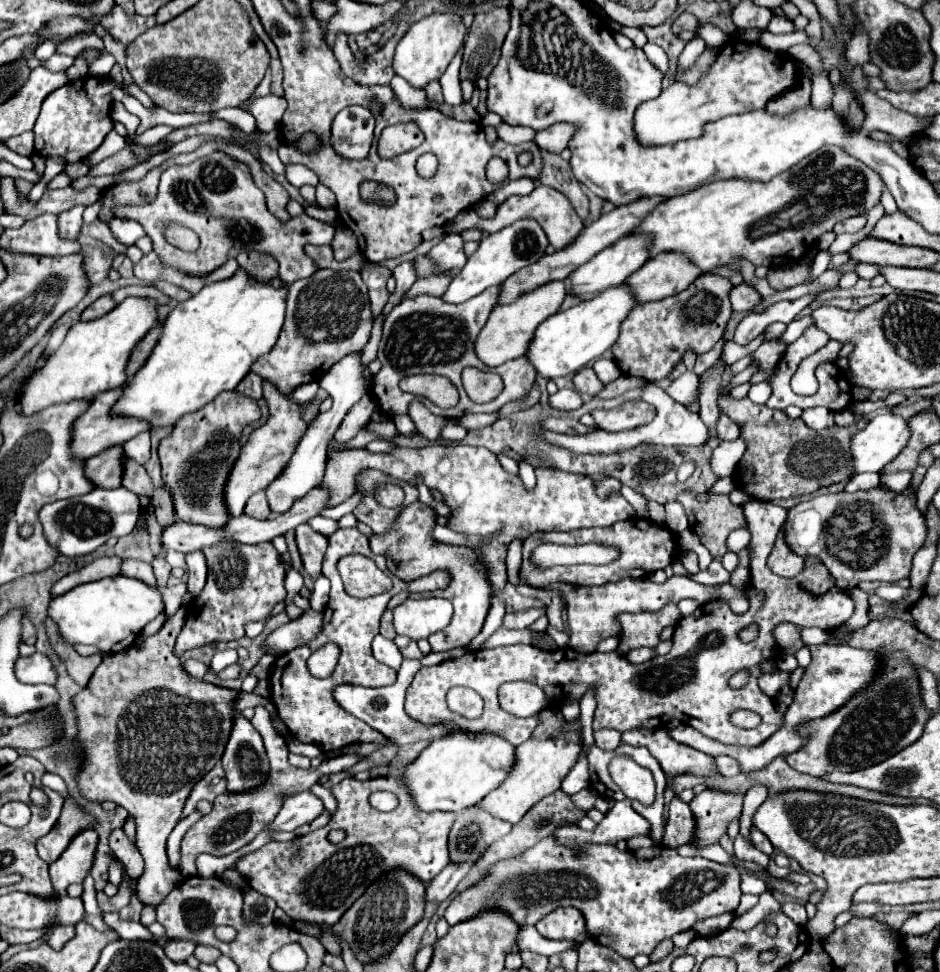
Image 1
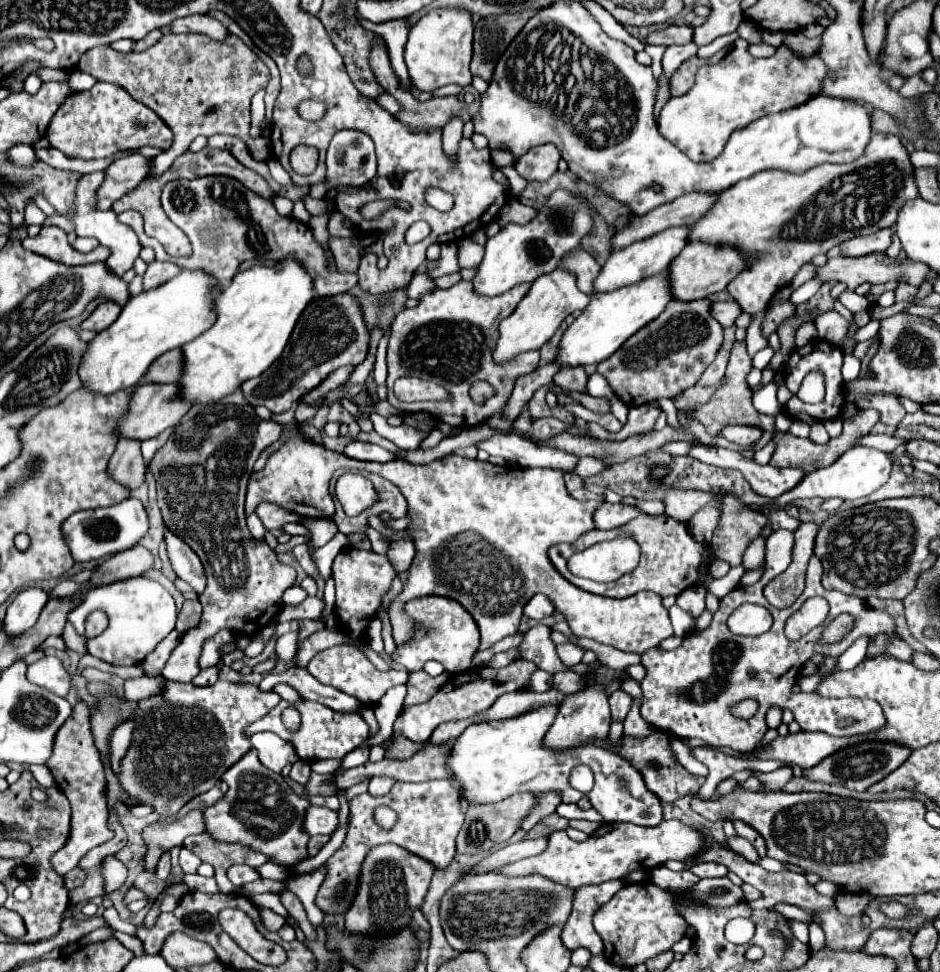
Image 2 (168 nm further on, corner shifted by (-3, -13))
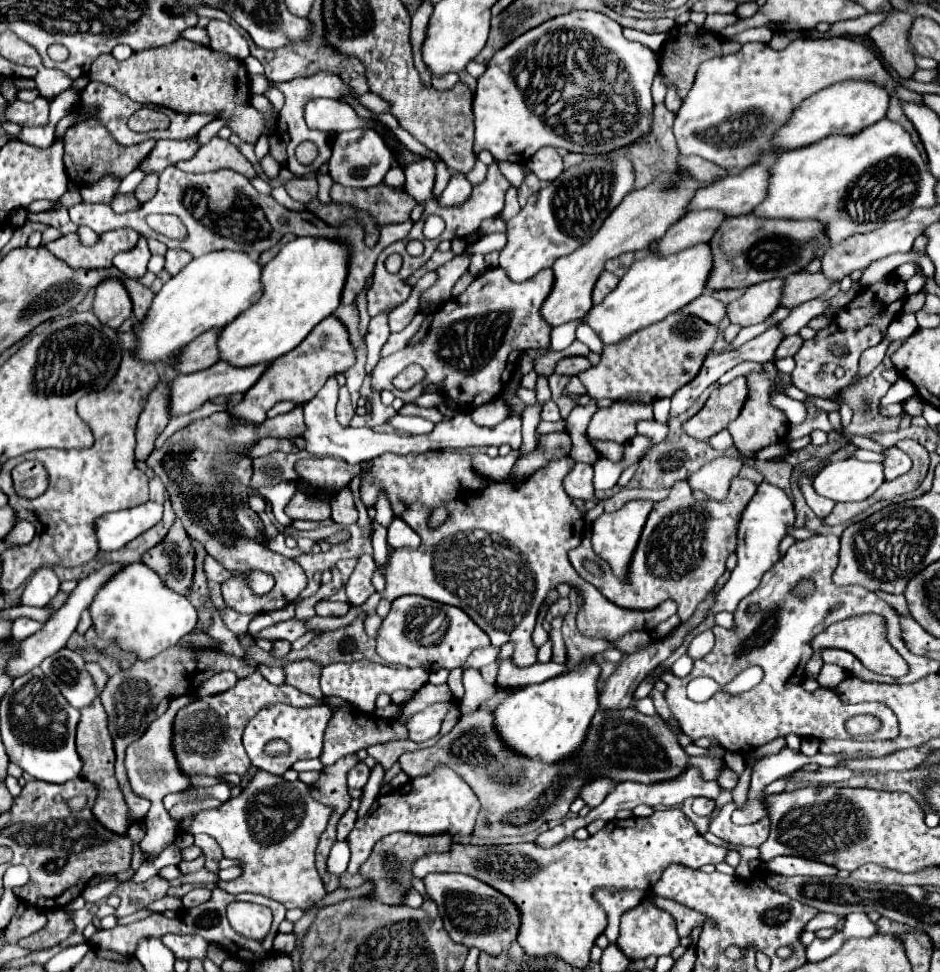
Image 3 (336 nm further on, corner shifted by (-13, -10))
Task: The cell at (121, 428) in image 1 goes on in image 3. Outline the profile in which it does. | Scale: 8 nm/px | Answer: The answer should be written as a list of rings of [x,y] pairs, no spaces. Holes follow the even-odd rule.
[[[219,360],[213,368],[207,368],[203,372],[195,372],[195,374],[187,374],[187,376],[179,376],[171,386],[171,414],[187,414],[217,396],[231,396],[237,392],[245,394],[261,378],[261,374],[267,368],[269,368],[269,362],[257,364],[257,366],[247,366],[247,368],[237,368],[225,360]]]

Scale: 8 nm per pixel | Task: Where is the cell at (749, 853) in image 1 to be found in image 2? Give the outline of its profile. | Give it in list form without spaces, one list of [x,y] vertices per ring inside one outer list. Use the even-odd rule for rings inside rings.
[[[729,837],[729,839],[727,839],[727,845],[731,845],[731,849],[733,849],[735,853],[743,855],[747,861],[759,863],[759,853],[755,851],[755,847],[753,847],[747,839],[743,839],[743,837]]]

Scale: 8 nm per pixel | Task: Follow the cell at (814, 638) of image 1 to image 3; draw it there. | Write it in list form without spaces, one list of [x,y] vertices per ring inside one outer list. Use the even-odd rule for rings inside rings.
[[[825,664],[821,668],[821,674],[817,676],[817,682],[821,688],[829,688],[829,690],[835,690],[837,684],[841,684],[845,680],[845,674],[839,666],[833,666],[833,664]]]

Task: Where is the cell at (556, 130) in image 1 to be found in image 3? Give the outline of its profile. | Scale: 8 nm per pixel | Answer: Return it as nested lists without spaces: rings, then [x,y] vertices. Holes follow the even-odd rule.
[[[541,148],[527,160],[531,172],[541,180],[555,180],[563,172],[563,160],[555,148]]]

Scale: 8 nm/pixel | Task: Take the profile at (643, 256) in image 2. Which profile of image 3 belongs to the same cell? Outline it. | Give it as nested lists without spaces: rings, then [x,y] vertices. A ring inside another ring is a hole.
[[[693,210],[673,224],[659,242],[649,246],[649,250],[657,246],[657,250],[665,250],[665,254],[675,254],[675,250],[683,250],[685,246],[709,242],[725,218],[727,216],[719,210]]]

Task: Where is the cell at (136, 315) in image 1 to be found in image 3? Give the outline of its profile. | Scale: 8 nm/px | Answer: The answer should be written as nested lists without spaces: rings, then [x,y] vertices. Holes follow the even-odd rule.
[[[215,250],[201,258],[193,258],[179,274],[175,274],[167,284],[163,284],[159,294],[155,294],[147,318],[139,324],[139,328],[135,328],[139,342],[135,356],[141,360],[161,362],[163,358],[169,356],[169,352],[175,352],[181,346],[193,342],[193,338],[197,338],[205,330],[223,328],[229,322],[233,322],[243,310],[247,310],[261,298],[261,270],[263,268],[257,260],[253,260],[245,252],[235,252],[235,250]]]

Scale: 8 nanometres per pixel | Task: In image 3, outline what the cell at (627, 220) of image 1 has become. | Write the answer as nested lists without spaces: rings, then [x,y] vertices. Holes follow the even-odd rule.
[[[753,164],[741,170],[739,174],[731,174],[721,178],[709,188],[697,190],[689,210],[721,210],[727,216],[749,214],[759,206],[769,188],[769,168],[763,164]]]

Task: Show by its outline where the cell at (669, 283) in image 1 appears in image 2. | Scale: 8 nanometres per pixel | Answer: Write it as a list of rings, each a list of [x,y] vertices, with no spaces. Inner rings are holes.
[[[687,243],[683,251],[669,265],[671,279],[671,295],[677,301],[693,301],[701,297],[709,297],[727,287],[731,277],[743,269],[743,257],[735,253],[735,249],[719,249],[703,243]]]

